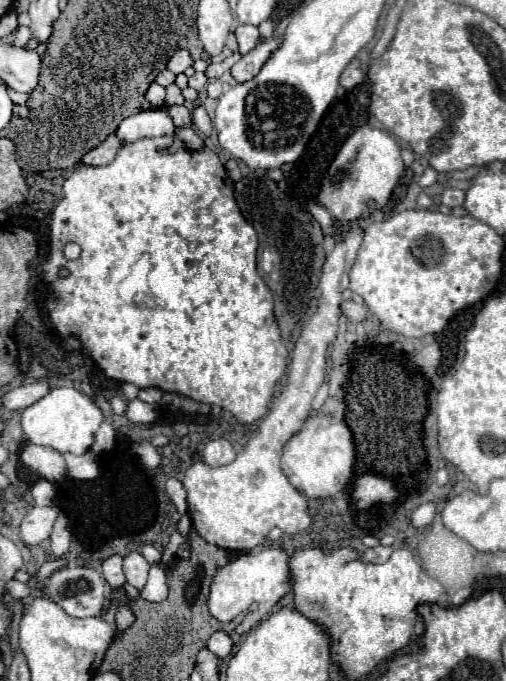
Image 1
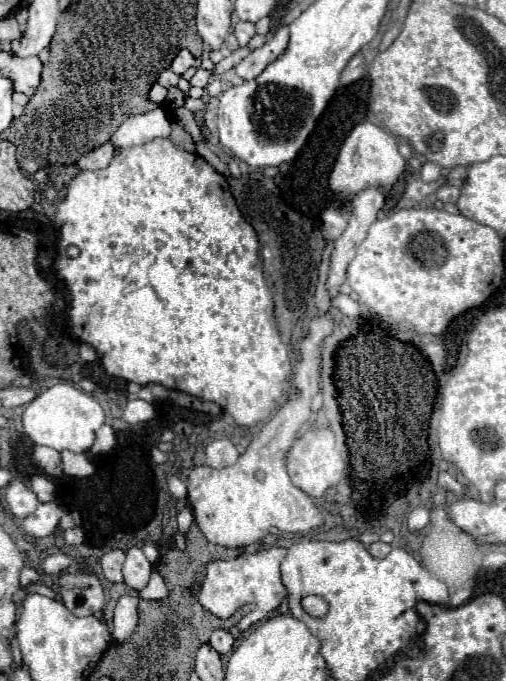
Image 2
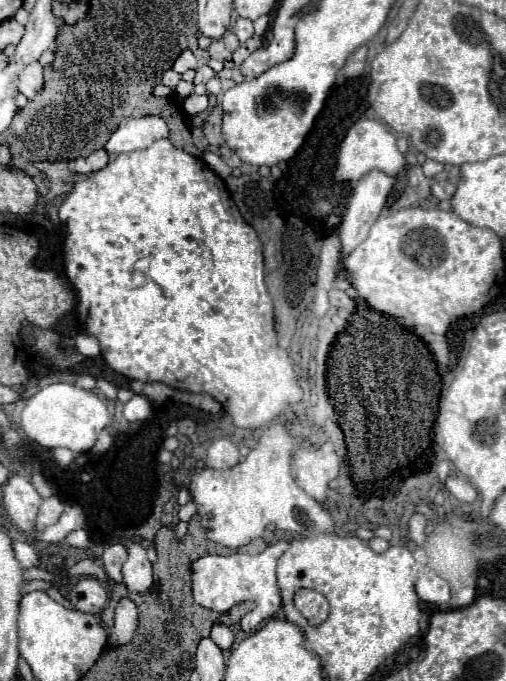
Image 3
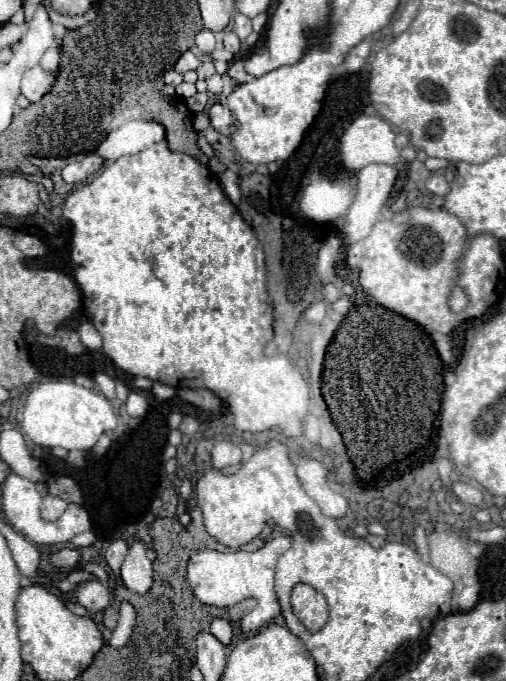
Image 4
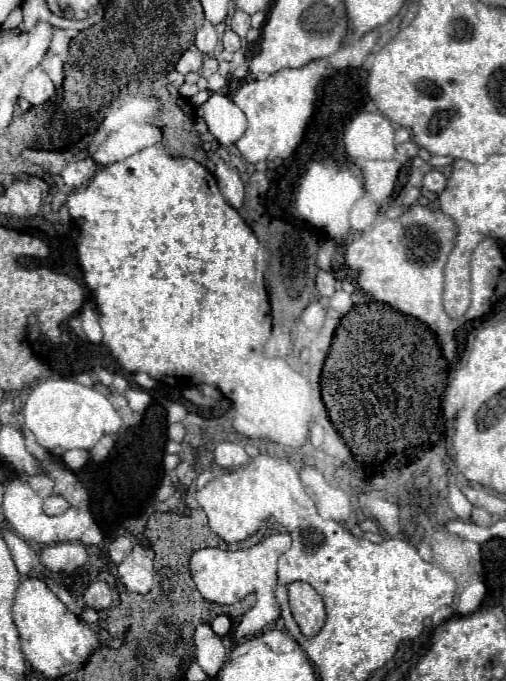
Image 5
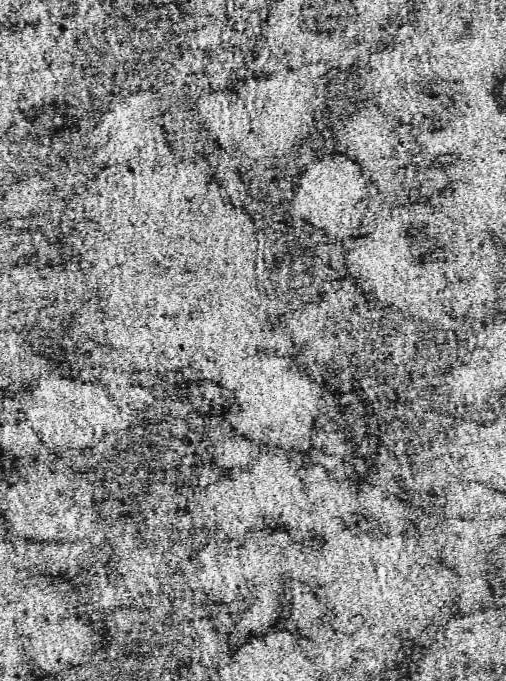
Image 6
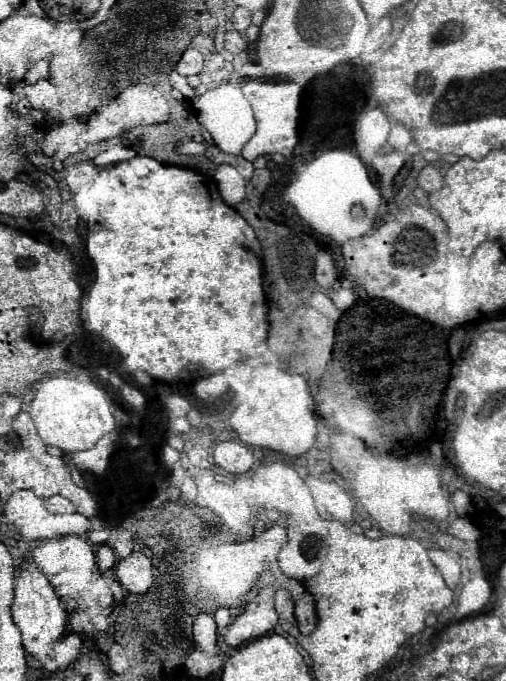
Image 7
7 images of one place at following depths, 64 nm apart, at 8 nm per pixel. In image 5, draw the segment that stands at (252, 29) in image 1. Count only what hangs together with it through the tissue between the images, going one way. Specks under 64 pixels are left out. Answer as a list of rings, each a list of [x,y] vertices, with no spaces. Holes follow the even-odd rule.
[[[236,10],[234,12],[234,16],[232,16],[232,20],[230,20],[230,28],[238,34],[238,36],[246,36],[246,32],[250,30],[250,16],[246,14],[246,12],[242,12],[242,10]]]

